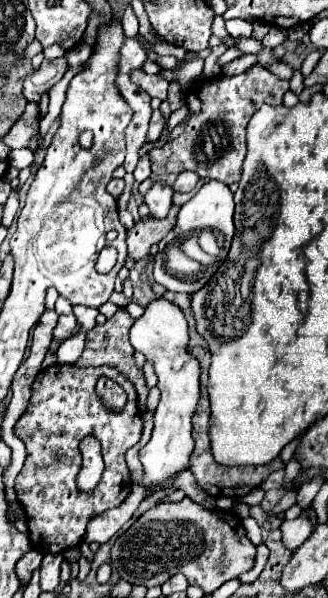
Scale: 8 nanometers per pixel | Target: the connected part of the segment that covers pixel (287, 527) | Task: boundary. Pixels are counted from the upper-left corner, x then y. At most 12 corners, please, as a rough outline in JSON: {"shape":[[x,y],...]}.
{"shape":[[307,511],[295,521],[283,521],[283,545],[297,551],[311,535]]}

